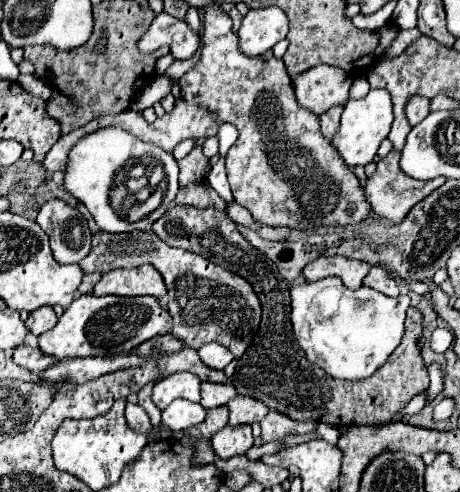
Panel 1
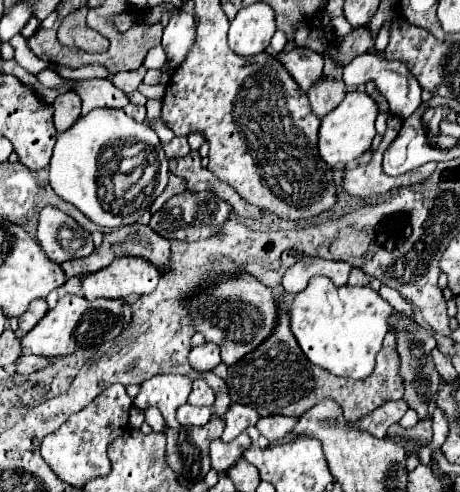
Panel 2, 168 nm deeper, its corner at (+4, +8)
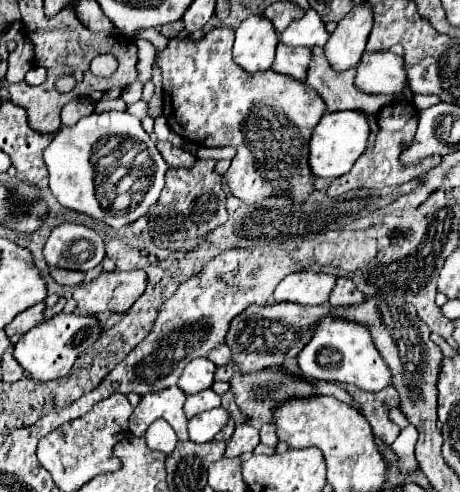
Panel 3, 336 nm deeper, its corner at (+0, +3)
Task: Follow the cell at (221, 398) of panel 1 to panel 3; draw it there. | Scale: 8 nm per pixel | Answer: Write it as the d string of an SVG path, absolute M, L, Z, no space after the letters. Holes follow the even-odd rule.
M206 389L206 391L200 391L186 399L184 413L186 413L186 417L194 417L194 415L214 409L214 407L220 407L220 397L212 389Z

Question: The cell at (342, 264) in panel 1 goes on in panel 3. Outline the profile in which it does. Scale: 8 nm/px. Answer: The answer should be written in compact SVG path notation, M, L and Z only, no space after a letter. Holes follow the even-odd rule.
M298 271L290 273L280 281L276 291L272 293L272 303L300 303L300 305L322 305L330 297L330 289L334 289L334 281L338 277L314 271Z

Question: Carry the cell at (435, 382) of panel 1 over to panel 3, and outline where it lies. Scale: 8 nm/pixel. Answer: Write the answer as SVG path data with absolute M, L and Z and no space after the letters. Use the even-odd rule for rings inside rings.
M408 425L406 429L400 431L398 439L392 443L396 455L400 455L400 465L402 465L402 473L412 473L416 469L416 459L414 459L414 445L418 439L418 431Z

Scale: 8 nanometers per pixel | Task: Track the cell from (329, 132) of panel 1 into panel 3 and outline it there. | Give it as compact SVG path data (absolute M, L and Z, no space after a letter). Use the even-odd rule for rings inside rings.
M314 47L312 53L314 59L310 63L306 83L312 85L312 89L324 99L328 113L364 109L372 115L390 103L390 97L386 95L366 95L354 87L356 67L346 69L346 73L334 73L326 61L326 55L322 53L322 47Z

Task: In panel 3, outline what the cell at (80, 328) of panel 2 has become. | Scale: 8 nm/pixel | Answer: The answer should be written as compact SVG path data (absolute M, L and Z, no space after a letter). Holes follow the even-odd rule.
M58 313L48 321L38 323L38 327L32 327L28 333L20 337L20 341L14 345L14 357L22 365L22 369L38 381L58 379L64 377L78 355L82 355L98 337L102 335L102 325L96 315L76 315L76 313Z

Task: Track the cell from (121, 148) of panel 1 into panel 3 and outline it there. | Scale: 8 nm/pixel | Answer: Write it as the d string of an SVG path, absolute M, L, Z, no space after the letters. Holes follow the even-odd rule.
M106 111L106 113L92 113L88 117L82 117L74 127L62 127L54 141L46 147L44 151L44 163L48 167L48 177L50 177L50 191L56 197L56 201L72 211L84 213L88 217L94 217L98 221L106 221L106 225L110 225L112 229L120 229L128 223L134 223L138 217L147 215L152 205L158 203L160 191L164 189L164 175L168 171L168 165L164 161L164 157L158 153L156 143L151 136L142 129L140 119L130 115L130 113L118 113L118 111ZM126 137L134 139L134 141L142 141L154 161L154 174L152 177L152 185L148 189L148 193L144 195L142 201L130 211L130 213L106 213L106 209L100 205L98 197L96 197L96 171L94 171L94 153L98 153L98 147L102 145L120 145Z

